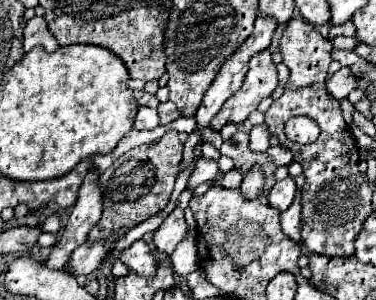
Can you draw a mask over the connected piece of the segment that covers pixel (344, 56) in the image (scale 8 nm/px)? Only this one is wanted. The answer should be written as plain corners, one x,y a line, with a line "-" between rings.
333,50
333,58
341,64
341,66
353,66
357,60
359,60
359,56
353,52
353,50

